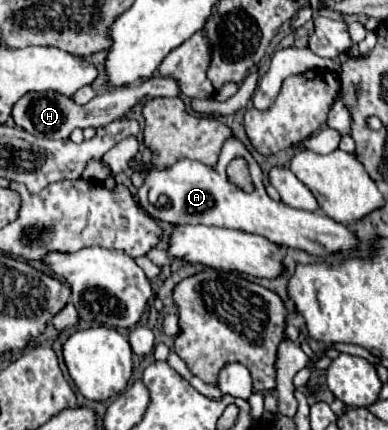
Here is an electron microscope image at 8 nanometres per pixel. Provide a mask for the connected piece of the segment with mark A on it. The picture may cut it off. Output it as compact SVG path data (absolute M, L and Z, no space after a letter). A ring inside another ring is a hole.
M235 137L225 141L219 163L213 167L203 165L199 161L191 161L191 159L181 159L165 171L157 171L149 165L149 175L143 187L137 191L137 199L141 207L153 219L173 223L173 225L201 225L203 223L203 225L239 229L245 233L263 235L277 245L291 247L291 249L303 249L319 257L329 257L333 253L351 253L359 249L359 237L347 225L341 225L339 221L325 217L325 213L301 211L281 201L273 201L263 187L263 173L257 161L247 151L247 147ZM237 157L243 157L249 165L251 181L255 187L253 193L245 193L241 187L231 183L227 177L227 165ZM149 193L151 195L159 193L159 197L167 199L167 205L153 205L153 201L149 199Z

